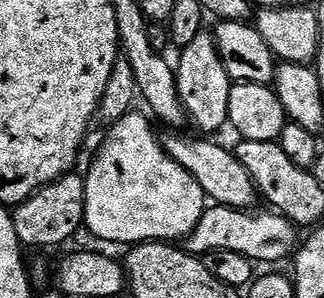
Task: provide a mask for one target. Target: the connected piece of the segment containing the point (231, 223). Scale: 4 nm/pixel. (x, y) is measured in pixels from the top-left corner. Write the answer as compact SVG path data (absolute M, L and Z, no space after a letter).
M218 204L206 208L195 231L187 239L188 252L204 255L211 251L239 251L239 255L249 258L254 263L292 258L299 248L298 226L291 224L276 211L257 212L232 209Z

